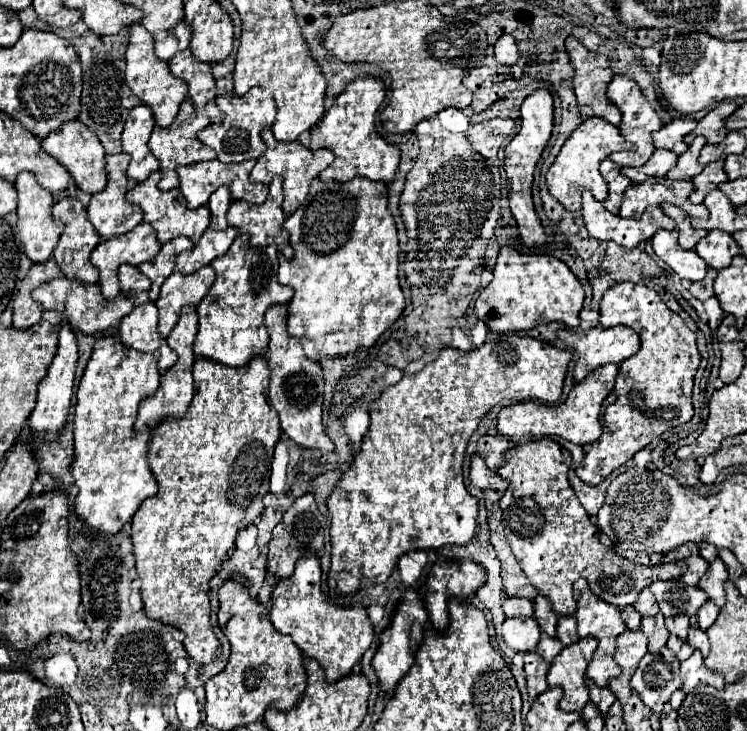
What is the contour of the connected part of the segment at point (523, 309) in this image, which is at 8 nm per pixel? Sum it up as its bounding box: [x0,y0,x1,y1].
[476,246,584,332]

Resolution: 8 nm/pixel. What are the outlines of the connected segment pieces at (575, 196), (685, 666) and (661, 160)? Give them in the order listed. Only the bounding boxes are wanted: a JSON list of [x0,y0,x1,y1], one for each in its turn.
[[546,118,634,212],[680,650,724,694],[622,150,678,184]]

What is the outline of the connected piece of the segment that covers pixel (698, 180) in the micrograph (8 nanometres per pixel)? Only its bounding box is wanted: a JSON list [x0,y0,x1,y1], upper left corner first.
[688,160,728,204]

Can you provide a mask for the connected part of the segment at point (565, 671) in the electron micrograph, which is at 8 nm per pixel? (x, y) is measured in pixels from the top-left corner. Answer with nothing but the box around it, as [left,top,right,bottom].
[548,638,598,712]

